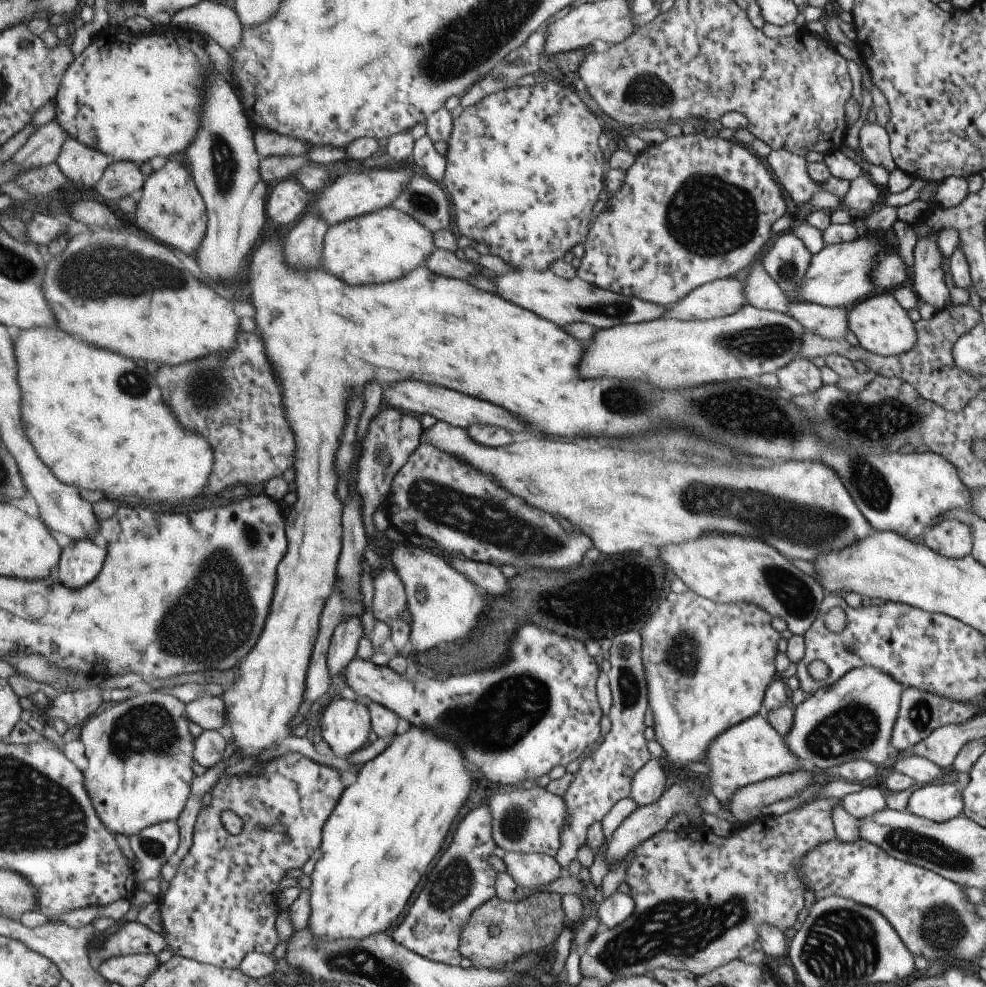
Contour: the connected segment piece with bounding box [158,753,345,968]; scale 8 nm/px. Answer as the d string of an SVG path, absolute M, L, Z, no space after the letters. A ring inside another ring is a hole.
M301 753L284 754L284 756L280 756L280 758L274 758L274 760L266 762L266 764L264 764L258 772L254 772L252 776L244 776L243 774L242 776L229 775L220 778L220 780L214 784L214 788L212 788L210 804L199 810L193 828L192 846L188 854L186 854L181 861L177 862L177 871L174 878L170 882L164 883L160 902L158 902L160 916L162 917L162 935L168 940L169 949L171 949L173 954L179 954L184 958L197 960L198 962L211 964L212 966L219 966L220 968L238 968L238 964L242 962L242 959L251 952L272 955L277 945L283 943L283 941L279 939L276 929L276 918L282 911L276 901L278 894L282 892L279 883L284 877L292 876L302 871L302 866L304 866L310 856L320 848L323 825L325 825L328 818L330 818L330 814L332 814L344 790L342 776L340 776L338 772L334 772L332 768L326 768L323 764L310 760L310 758ZM224 810L230 810L230 812L234 812L234 814L238 814L238 816L242 818L244 826L242 826L240 834L230 834L230 832L224 828L224 824L222 824L222 812L224 812Z

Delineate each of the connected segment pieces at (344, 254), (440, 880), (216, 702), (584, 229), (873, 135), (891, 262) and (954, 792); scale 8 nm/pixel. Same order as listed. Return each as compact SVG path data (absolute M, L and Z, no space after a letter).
M386 207L332 225L324 240L322 266L328 274L350 286L378 284L396 280L416 266L420 268L436 249L432 230L424 228L402 210Z
M486 804L475 807L458 822L450 846L428 872L425 887L410 906L402 923L392 931L393 939L424 958L450 966L461 965L463 956L460 954L459 940L462 929L466 928L476 908L497 896L494 882L498 872L490 864L490 858L498 847L493 839L490 808Z
M219 696L200 698L186 703L186 714L190 722L195 722L203 729L220 730L226 724L226 706Z
M542 78L534 86L512 87L486 95L479 102L466 107L453 121L452 134L448 139L448 149L445 154L446 171L440 184L450 198L450 204L453 205L453 219L462 236L486 244L492 255L500 256L504 262L512 264L514 268L535 268L538 272L548 271L552 262L564 258L564 254L570 252L576 244L585 244L590 222L594 222L600 207L598 200L600 200L600 192L605 189L605 172L608 164L607 154L603 153L598 145L598 138L603 132L602 120L588 109L576 92Z
M864 121L859 131L859 146L864 160L883 166L892 172L897 164L890 152L890 140L885 127L875 122Z
M890 251L888 254L884 254L884 258L876 260L876 268L872 272L872 284L876 288L890 290L895 286L898 288L909 284L910 275L899 253Z
M954 776L921 786L910 794L906 810L937 823L956 818L964 806L962 791L957 786L960 785Z

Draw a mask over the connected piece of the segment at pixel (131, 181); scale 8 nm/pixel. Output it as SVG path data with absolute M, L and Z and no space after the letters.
M114 161L106 168L96 188L92 188L91 192L96 191L104 200L117 202L124 196L132 196L134 192L138 192L145 182L144 178L146 176L138 170L134 162Z

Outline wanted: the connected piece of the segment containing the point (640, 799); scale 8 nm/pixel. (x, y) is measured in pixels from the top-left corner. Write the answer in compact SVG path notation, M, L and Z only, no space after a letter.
M652 756L632 779L629 797L639 807L656 802L665 791L668 771L666 771L664 765L661 758Z

